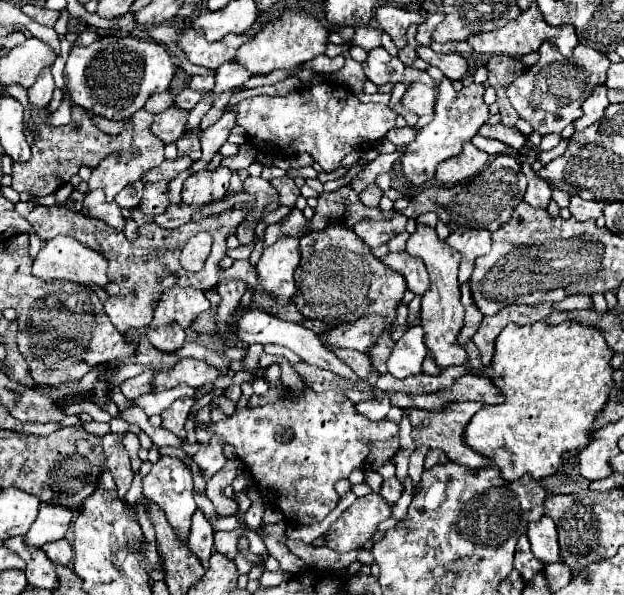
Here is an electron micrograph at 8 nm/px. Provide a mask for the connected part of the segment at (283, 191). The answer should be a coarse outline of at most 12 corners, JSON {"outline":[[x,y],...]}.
{"outline":[[272,178],[270,184],[278,190],[278,204],[294,208],[300,194],[294,180]]}

